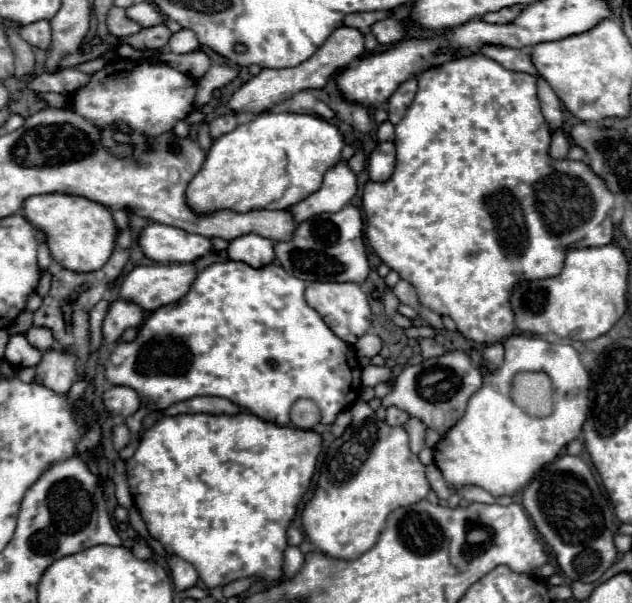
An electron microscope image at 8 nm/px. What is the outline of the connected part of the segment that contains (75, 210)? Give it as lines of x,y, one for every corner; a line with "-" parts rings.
49,193
49,195
33,195
23,201
25,219
45,235
51,257
69,271
89,273
103,267
113,253
117,227
113,223
111,211
95,201
75,195

